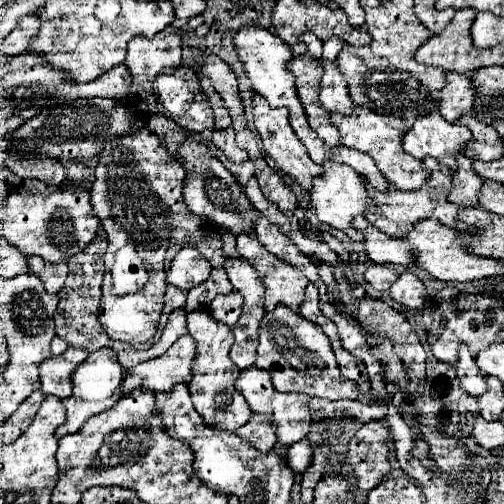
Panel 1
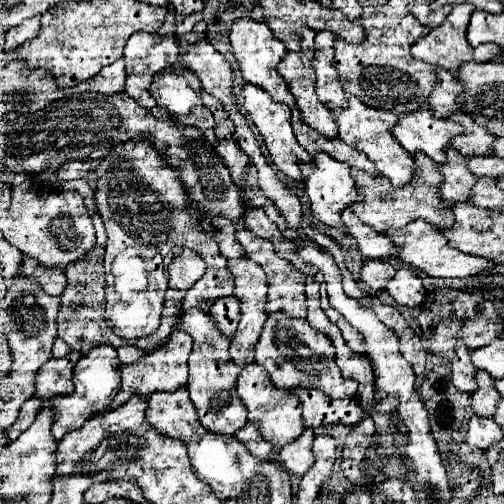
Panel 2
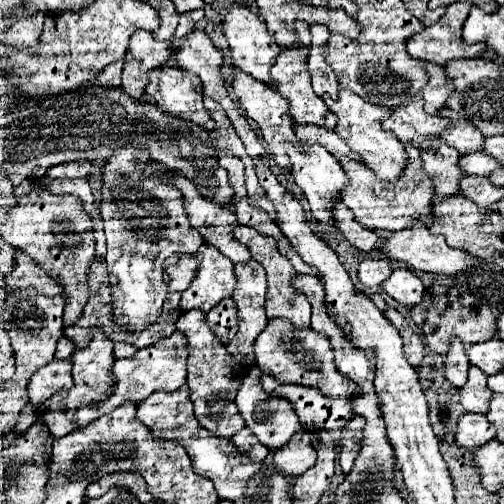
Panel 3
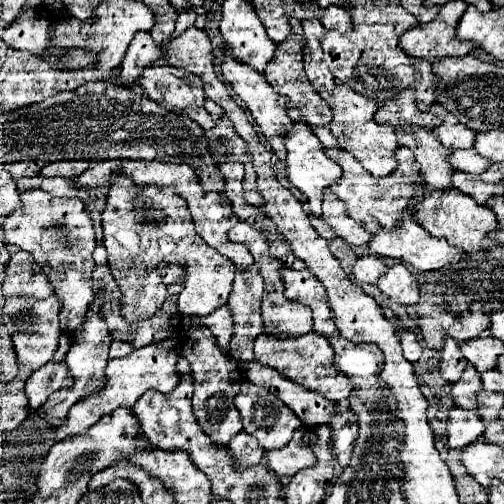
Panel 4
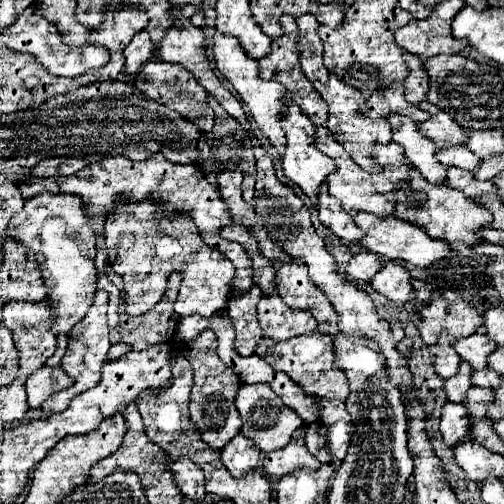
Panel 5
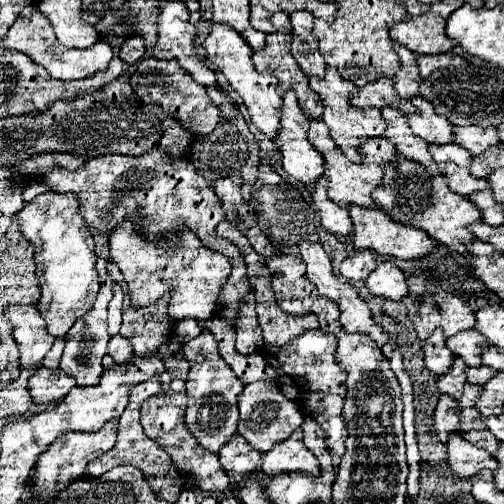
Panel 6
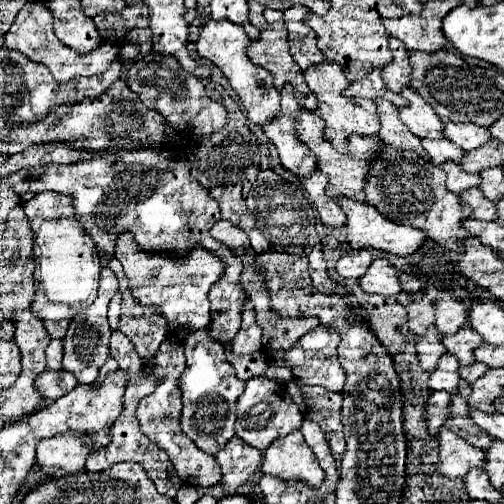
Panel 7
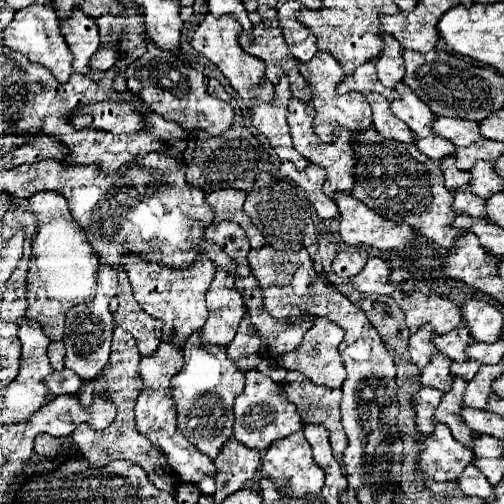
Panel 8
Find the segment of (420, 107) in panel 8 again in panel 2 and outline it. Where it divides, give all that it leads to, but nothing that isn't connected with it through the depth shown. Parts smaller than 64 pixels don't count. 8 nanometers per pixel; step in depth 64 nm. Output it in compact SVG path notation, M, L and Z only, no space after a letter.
M478 128L478 136L472 130L464 130L464 134L452 138L452 148L456 148L460 154L468 156L486 156L492 154L492 142L494 136L486 132L486 128Z

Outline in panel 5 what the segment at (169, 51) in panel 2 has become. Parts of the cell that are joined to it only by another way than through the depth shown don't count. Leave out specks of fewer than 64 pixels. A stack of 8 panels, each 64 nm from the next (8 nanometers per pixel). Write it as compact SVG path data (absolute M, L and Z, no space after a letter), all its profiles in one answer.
M138 32L130 44L124 48L124 58L126 58L126 64L124 64L124 70L130 74L130 72L136 72L144 62L150 60L150 56L154 54L154 44L150 42L150 36L146 32Z

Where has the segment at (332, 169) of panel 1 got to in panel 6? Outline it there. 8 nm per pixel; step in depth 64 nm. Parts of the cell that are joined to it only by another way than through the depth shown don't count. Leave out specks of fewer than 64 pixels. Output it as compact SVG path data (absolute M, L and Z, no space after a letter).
M292 88L284 96L280 122L282 122L282 128L278 130L274 142L276 142L278 150L282 152L282 166L292 178L296 178L296 180L304 182L308 188L312 188L314 180L318 176L322 176L324 160L306 138L308 118L300 110Z

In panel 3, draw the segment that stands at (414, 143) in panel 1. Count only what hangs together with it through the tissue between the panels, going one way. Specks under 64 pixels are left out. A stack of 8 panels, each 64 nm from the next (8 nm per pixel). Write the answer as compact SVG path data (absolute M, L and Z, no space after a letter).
M412 98L410 104L392 108L390 116L382 120L384 130L392 130L402 142L418 142L422 148L428 148L428 140L442 136L444 128L450 124L448 118L430 116L422 110L422 100Z

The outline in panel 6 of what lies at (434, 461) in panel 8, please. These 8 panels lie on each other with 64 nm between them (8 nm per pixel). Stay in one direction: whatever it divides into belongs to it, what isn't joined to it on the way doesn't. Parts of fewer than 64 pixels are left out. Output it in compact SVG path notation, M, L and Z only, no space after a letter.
M458 432L448 436L446 448L448 448L446 450L448 452L446 464L460 478L470 478L470 476L478 474L484 468L488 468L488 470L496 470L498 468L498 462L494 460L494 456L490 452L472 446Z

